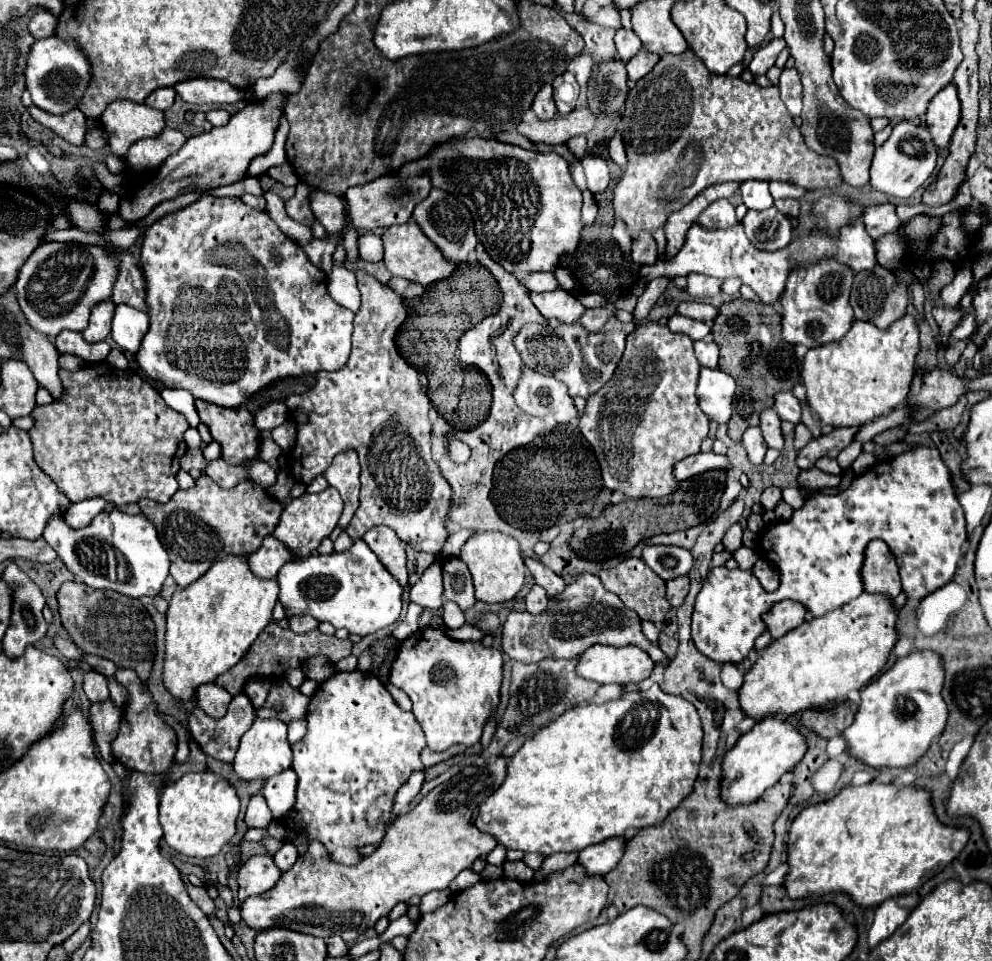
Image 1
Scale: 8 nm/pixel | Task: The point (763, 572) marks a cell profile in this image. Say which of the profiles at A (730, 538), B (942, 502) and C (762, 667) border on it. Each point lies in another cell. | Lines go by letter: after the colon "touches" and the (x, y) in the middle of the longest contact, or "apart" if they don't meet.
A: apart
B: touches (776, 569)
C: apart

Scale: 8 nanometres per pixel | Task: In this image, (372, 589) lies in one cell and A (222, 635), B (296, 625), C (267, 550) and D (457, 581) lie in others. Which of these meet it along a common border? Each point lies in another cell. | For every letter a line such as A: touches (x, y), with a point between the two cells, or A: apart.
A: touches (278, 589)
B: touches (305, 614)
C: touches (284, 564)
D: apart

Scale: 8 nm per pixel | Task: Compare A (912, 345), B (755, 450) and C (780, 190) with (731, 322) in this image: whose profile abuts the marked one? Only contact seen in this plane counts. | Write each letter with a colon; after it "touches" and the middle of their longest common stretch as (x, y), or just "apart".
A: touches (800, 371)
B: touches (745, 430)
C: apart

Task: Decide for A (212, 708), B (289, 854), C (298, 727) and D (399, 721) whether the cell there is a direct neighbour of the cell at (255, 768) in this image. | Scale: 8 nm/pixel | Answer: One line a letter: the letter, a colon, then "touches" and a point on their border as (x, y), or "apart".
A: apart
B: apart
C: touches (287, 734)
D: touches (292, 755)

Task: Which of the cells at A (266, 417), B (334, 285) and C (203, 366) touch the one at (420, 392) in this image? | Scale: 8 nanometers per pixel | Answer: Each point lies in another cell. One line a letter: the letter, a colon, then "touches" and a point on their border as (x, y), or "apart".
A: touches (287, 409)
B: touches (358, 289)
C: touches (349, 353)

